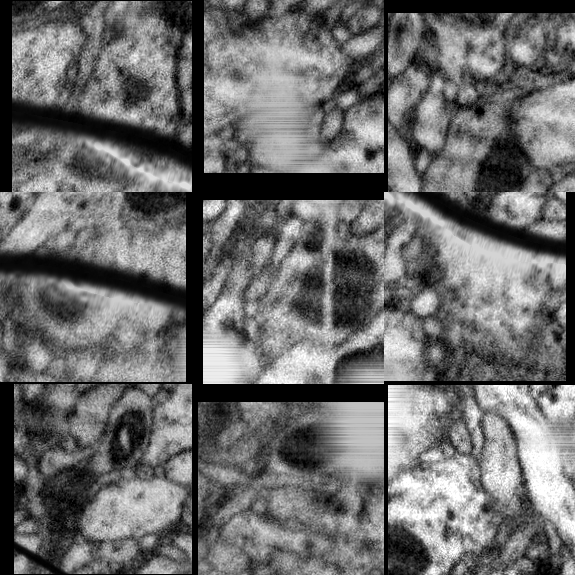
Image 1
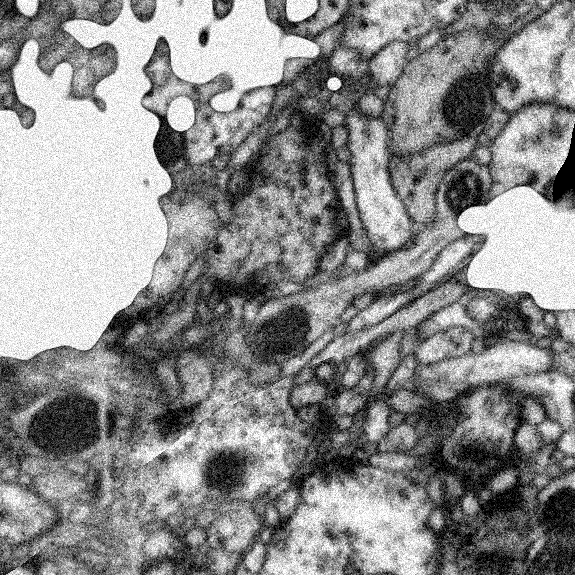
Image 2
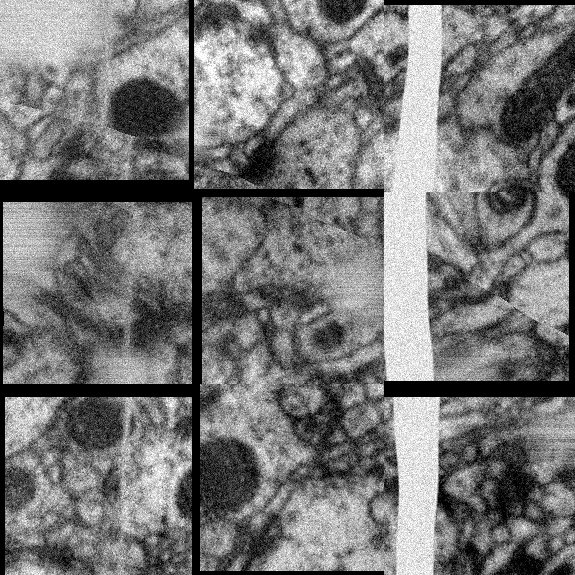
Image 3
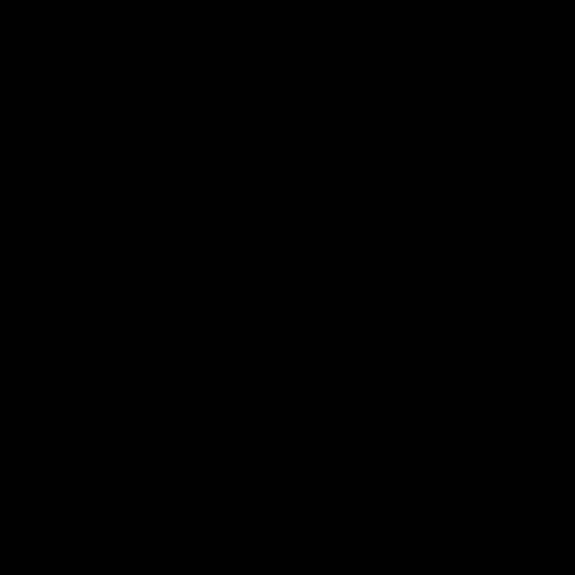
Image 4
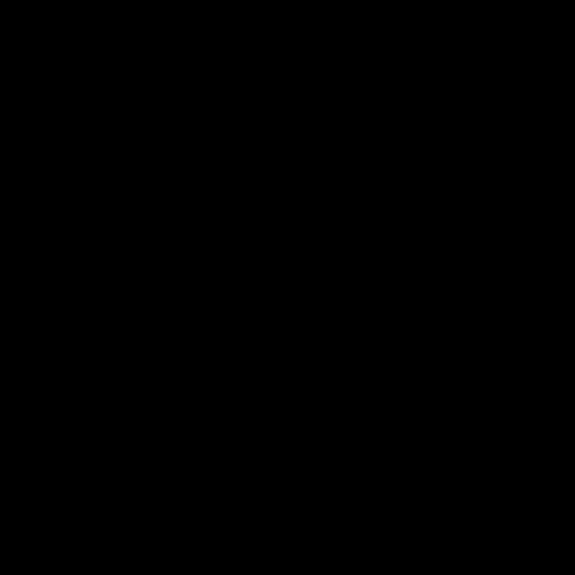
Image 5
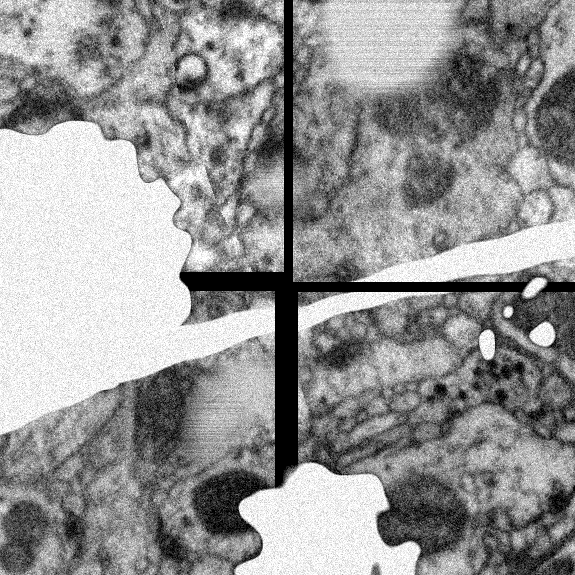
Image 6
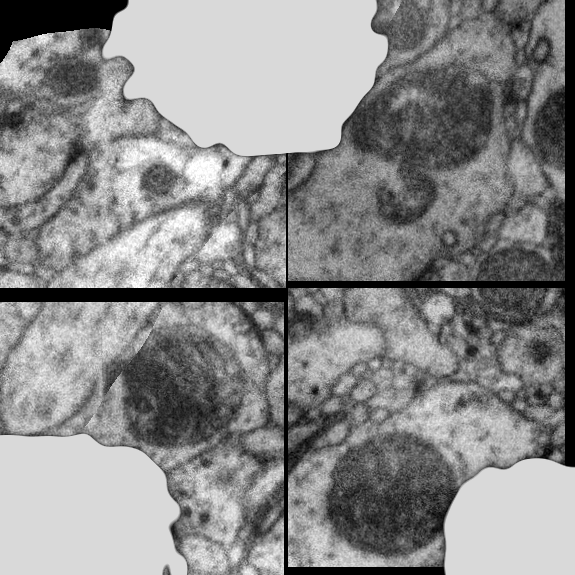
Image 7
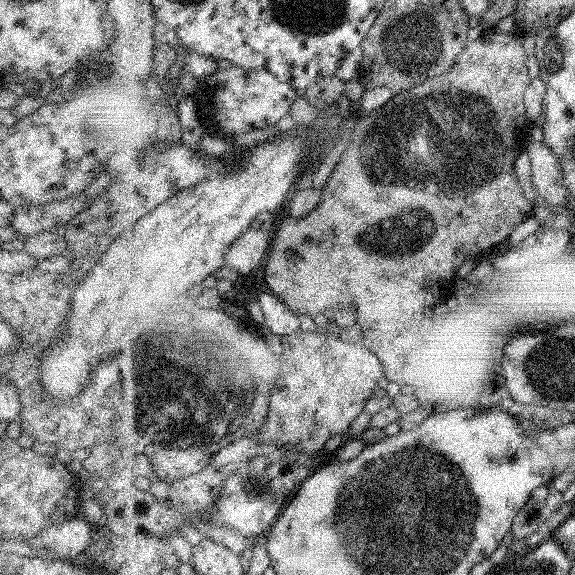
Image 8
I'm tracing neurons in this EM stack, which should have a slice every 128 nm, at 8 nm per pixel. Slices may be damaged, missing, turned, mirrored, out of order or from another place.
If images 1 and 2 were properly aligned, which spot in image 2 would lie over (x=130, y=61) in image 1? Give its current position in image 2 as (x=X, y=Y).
(x=277, y=209)

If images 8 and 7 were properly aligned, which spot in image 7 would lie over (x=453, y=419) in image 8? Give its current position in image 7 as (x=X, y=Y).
(x=435, y=396)

